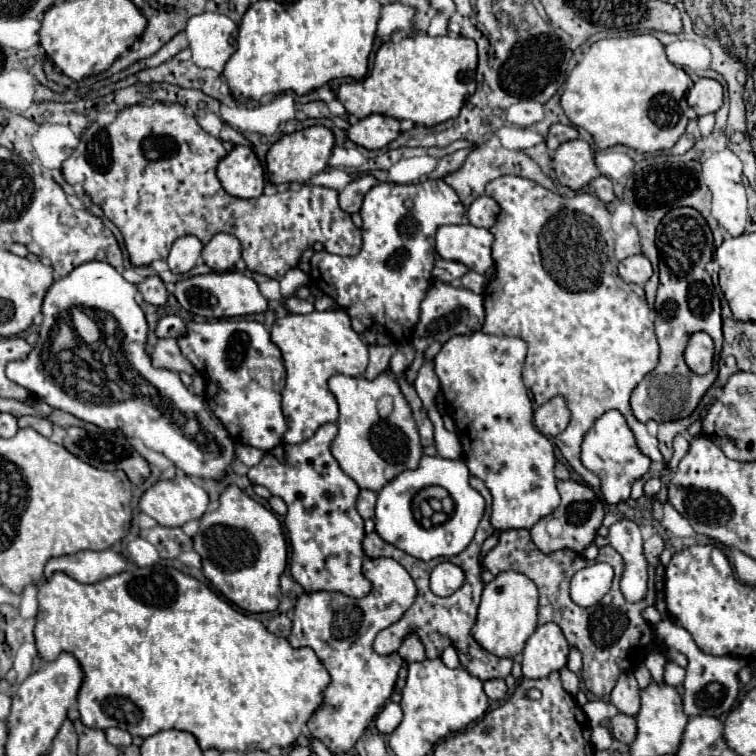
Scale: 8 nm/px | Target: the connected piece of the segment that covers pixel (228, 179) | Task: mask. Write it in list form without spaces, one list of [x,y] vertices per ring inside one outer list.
[[[235,146],[219,162],[217,178],[227,194],[235,198],[257,198],[263,194],[263,168],[247,146]]]

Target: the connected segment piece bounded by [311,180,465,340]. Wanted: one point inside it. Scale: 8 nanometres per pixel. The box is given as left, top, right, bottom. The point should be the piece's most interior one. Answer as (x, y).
(384, 284)

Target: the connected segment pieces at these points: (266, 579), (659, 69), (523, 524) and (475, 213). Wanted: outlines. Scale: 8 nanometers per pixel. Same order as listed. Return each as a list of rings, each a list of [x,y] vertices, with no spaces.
[[[231,484],[221,494],[221,506],[213,512],[205,512],[201,518],[201,528],[193,536],[195,552],[201,556],[203,562],[203,574],[205,578],[227,598],[233,600],[239,608],[247,612],[273,612],[279,606],[279,578],[287,566],[287,542],[283,536],[281,522],[277,516],[263,508],[259,502],[249,498],[239,486]]]
[[[625,31],[620,37],[605,38],[605,40],[599,40],[599,42],[591,44],[591,48],[583,56],[583,60],[571,70],[571,74],[569,74],[567,82],[565,82],[565,92],[561,94],[561,106],[563,106],[565,114],[567,114],[567,118],[571,120],[571,124],[575,124],[577,128],[585,128],[593,136],[593,140],[595,140],[595,144],[599,148],[609,148],[609,146],[615,146],[615,144],[623,144],[623,146],[629,146],[629,148],[633,148],[635,152],[641,152],[641,154],[643,152],[657,152],[657,150],[669,150],[669,148],[673,148],[677,144],[679,136],[685,132],[687,122],[689,122],[689,116],[687,116],[689,106],[687,106],[685,96],[687,96],[687,92],[689,92],[691,86],[693,86],[693,80],[687,76],[687,72],[683,68],[679,68],[679,66],[675,66],[675,64],[671,64],[667,60],[665,46],[653,34],[639,34],[637,32]]]
[[[473,332],[469,336],[453,336],[443,344],[439,354],[433,358],[435,374],[441,382],[445,396],[445,410],[457,426],[457,434],[463,444],[463,462],[469,472],[485,482],[493,496],[491,524],[503,532],[509,528],[531,528],[541,518],[551,516],[559,506],[559,492],[555,488],[555,448],[537,432],[533,424],[533,408],[527,396],[527,388],[521,380],[521,368],[525,362],[527,344],[521,338],[491,336],[485,332]]]
[[[479,196],[467,208],[467,218],[469,218],[469,222],[473,226],[491,228],[495,224],[495,220],[497,220],[497,214],[499,214],[499,204],[489,196]]]

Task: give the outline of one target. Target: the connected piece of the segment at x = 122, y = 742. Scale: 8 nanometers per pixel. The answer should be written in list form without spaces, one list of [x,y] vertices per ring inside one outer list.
[[[109,728],[109,730],[105,730],[105,734],[107,734],[107,740],[117,748],[131,744],[131,734],[121,728]]]

